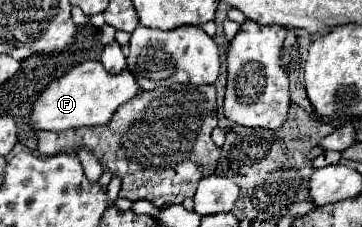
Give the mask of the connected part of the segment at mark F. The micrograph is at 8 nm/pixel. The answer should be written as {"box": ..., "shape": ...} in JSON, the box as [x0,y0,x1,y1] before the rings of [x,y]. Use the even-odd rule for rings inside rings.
{"box":[30,62,140,130],"shape":[[[84,62],[72,68],[60,80],[54,80],[36,100],[30,112],[30,124],[36,130],[68,130],[78,126],[100,126],[110,122],[114,112],[134,98],[140,92],[140,86],[130,74],[130,70],[122,70],[122,74],[108,74],[102,62]]]}

